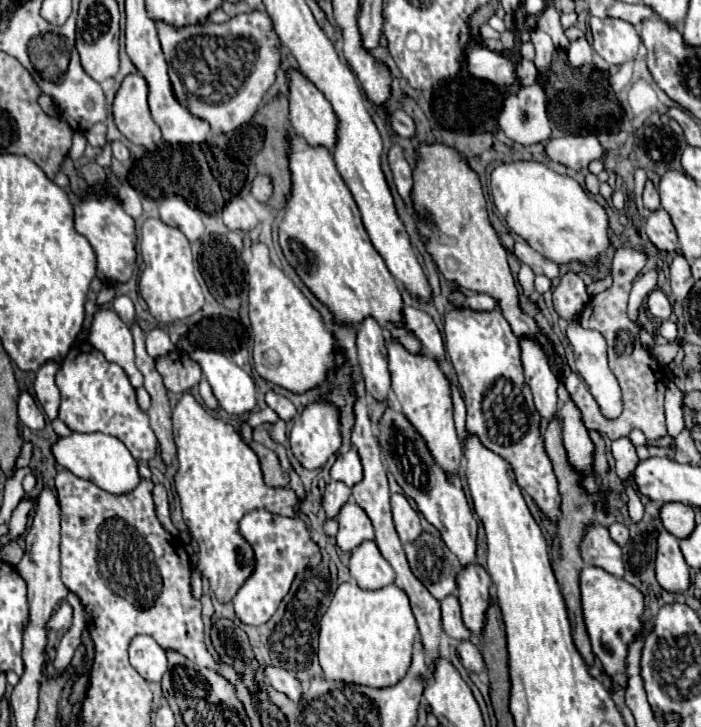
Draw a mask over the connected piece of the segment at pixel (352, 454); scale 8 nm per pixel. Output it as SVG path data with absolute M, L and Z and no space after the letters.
M350 449L344 455L338 455L338 459L334 461L332 469L330 469L332 479L346 483L348 487L354 487L356 483L362 481L362 463L360 457L356 453L356 449Z

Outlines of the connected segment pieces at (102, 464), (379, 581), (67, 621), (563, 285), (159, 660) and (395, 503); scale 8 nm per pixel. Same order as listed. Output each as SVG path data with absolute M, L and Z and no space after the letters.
M72 433L66 439L58 437L58 441L52 443L52 455L60 467L72 471L76 477L96 483L100 489L108 493L128 493L140 483L136 459L130 455L126 445L112 435Z
M364 541L350 557L350 575L362 589L380 589L394 583L394 569L380 555L374 541Z
M66 601L60 605L60 609L56 611L56 615L50 619L48 627L50 629L58 629L58 631L72 627L72 607Z
M574 271L564 273L552 289L554 309L564 321L576 321L578 313L584 311L588 301L590 295L586 293L584 279Z
M136 635L132 639L130 663L146 681L160 681L168 669L166 651L148 635Z
M394 493L390 497L392 501L392 515L394 515L394 525L400 535L402 543L410 543L420 535L420 515L418 511L412 509L408 499L402 493Z

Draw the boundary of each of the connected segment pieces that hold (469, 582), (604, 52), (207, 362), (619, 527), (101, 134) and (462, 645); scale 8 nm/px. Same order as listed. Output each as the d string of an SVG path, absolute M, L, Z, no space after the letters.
M468 565L458 575L458 599L462 605L462 619L478 641L480 641L480 629L484 629L484 609L488 609L488 601L492 599L490 587L492 587L492 579L486 573L486 569L480 565Z
M590 17L590 31L594 37L594 51L610 65L622 65L626 61L632 61L640 49L638 31L626 21L610 17Z
M194 351L190 355L208 379L220 407L230 415L252 413L256 407L256 385L252 377L220 351Z
M614 523L614 525L610 525L610 537L622 547L622 545L628 541L628 527L622 525L622 523Z
M96 123L94 127L90 127L86 133L84 133L86 141L92 145L92 147L104 147L106 145L106 125L104 123Z
M460 641L458 647L456 647L458 655L460 655L460 661L462 665L472 671L472 673L480 673L484 669L484 659L482 659L482 653L478 649L476 643L472 641Z

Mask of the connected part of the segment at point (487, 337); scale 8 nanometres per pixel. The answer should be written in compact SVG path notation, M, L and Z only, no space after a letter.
M456 307L446 315L444 345L466 401L468 431L478 435L478 439L490 451L498 453L512 465L518 485L556 523L560 515L558 483L542 445L540 417L534 409L530 387L524 381L524 367L520 365L520 341L510 331L510 325L500 311L486 313Z

